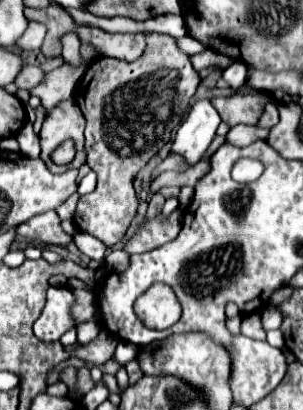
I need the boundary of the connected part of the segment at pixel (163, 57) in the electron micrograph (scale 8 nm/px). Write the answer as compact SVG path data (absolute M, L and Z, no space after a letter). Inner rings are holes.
M146 33L146 39L148 47L142 59L96 59L80 79L78 87L82 89L76 93L76 103L86 117L86 163L96 171L98 185L90 195L80 197L74 225L104 241L106 247L122 239L138 209L132 187L134 175L170 141L172 129L182 123L184 107L194 95L194 87L184 87L184 81L200 81L190 57L180 51L170 35ZM168 71L178 71L176 87L168 87Z

